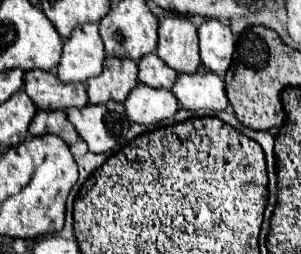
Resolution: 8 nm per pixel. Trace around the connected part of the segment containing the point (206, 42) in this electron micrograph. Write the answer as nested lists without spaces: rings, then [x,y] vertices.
[[[205,19],[205,23],[199,27],[199,49],[201,63],[223,77],[233,61],[235,51],[235,39],[229,25],[217,19]]]

